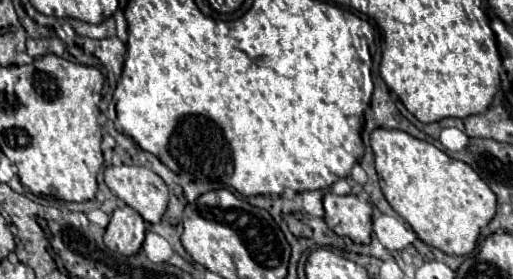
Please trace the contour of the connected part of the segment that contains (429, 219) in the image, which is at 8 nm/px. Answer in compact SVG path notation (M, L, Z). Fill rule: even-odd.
M374 129L370 143L382 193L392 209L414 229L418 239L446 255L472 253L480 231L496 215L496 195L480 175L432 143L398 129Z

